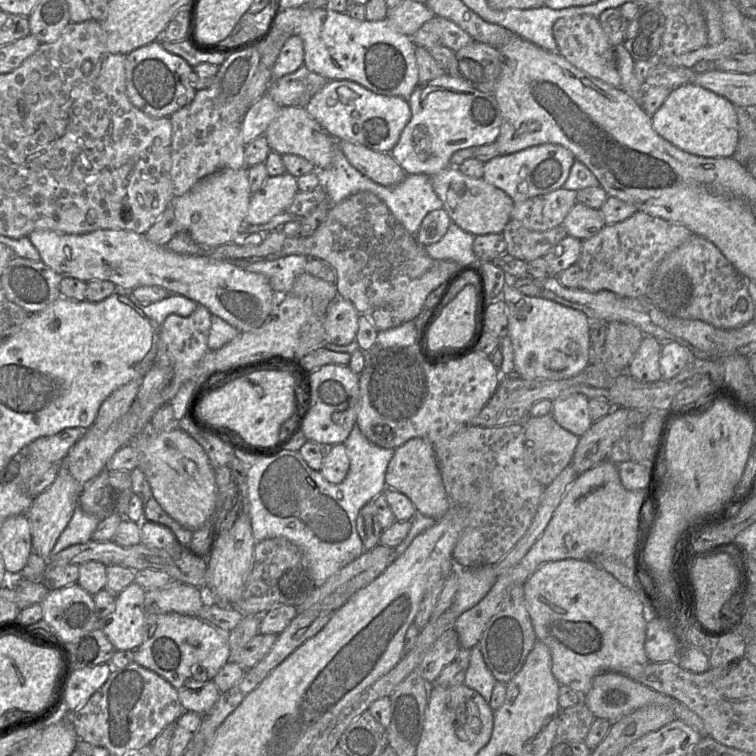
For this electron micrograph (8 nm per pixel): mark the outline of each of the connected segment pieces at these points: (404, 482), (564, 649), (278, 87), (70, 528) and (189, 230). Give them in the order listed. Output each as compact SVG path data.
M414 437L394 449L385 473L386 487L406 495L416 510L436 520L446 515L450 501L443 486L436 454L431 441L424 437Z
M569 558L544 563L526 580L523 587L526 607L531 617L537 640L540 640L549 647L552 657L552 673L560 685L567 685L581 696L584 696L591 689L593 679L596 675L606 671L617 671L633 677L643 671L645 666L650 662L645 652L646 625L648 615L650 617L650 610L644 604L641 595L637 595L634 591L624 586L596 562L590 559Z
M303 65L297 71L274 80L266 94L281 107L305 108L327 83L326 78Z
M78 505L70 522L53 547L51 557L70 546L91 541L92 534L98 526L99 521L100 519L84 512Z
M247 167L237 170L223 169L208 175L187 193L173 199L178 232L187 233L194 242L206 248L231 243L244 224L250 197Z

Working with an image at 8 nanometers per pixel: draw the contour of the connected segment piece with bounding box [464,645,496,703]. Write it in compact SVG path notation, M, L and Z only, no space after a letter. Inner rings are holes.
M480 647L471 648L469 667L466 671L464 684L480 693L489 703L496 679L488 668Z

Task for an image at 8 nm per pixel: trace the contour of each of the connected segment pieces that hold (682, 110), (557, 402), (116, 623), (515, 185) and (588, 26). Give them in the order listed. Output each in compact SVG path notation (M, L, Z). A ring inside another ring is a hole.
M691 82L670 90L668 97L651 116L653 129L678 149L701 157L732 157L737 148L739 127L736 106L729 100Z
M572 393L553 400L551 414L564 429L578 437L582 436L593 423L588 398L580 393Z
M132 583L116 596L115 610L99 620L103 631L116 651L135 651L144 639L145 590Z
M545 143L507 155L498 155L484 162L482 178L504 191L515 203L562 188L574 160L567 148Z
M588 14L559 18L552 27L552 33L557 52L570 64L606 84L620 87L613 46L604 34L598 19Z

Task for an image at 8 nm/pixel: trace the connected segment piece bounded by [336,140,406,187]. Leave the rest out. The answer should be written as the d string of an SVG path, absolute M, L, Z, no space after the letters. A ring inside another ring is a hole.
M336 140L348 162L362 175L383 186L394 186L404 180L406 172L390 153L373 151L363 145Z

